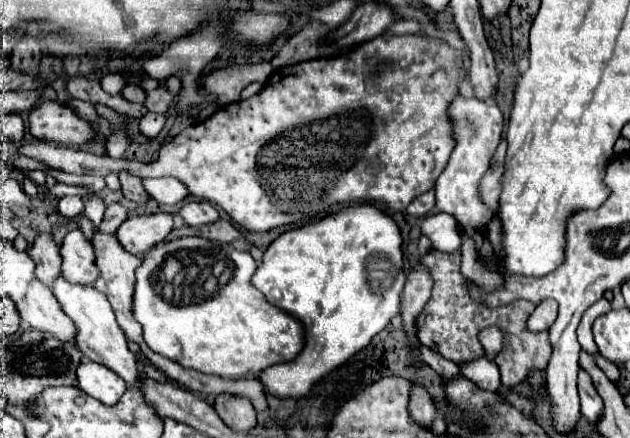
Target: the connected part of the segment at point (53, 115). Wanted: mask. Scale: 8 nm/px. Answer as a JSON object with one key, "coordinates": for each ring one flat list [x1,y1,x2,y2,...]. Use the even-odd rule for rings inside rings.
{"coordinates":[[44,100,30,112,28,130,38,140,64,146,82,146,94,140,92,124,82,120,68,104,54,100]]}

